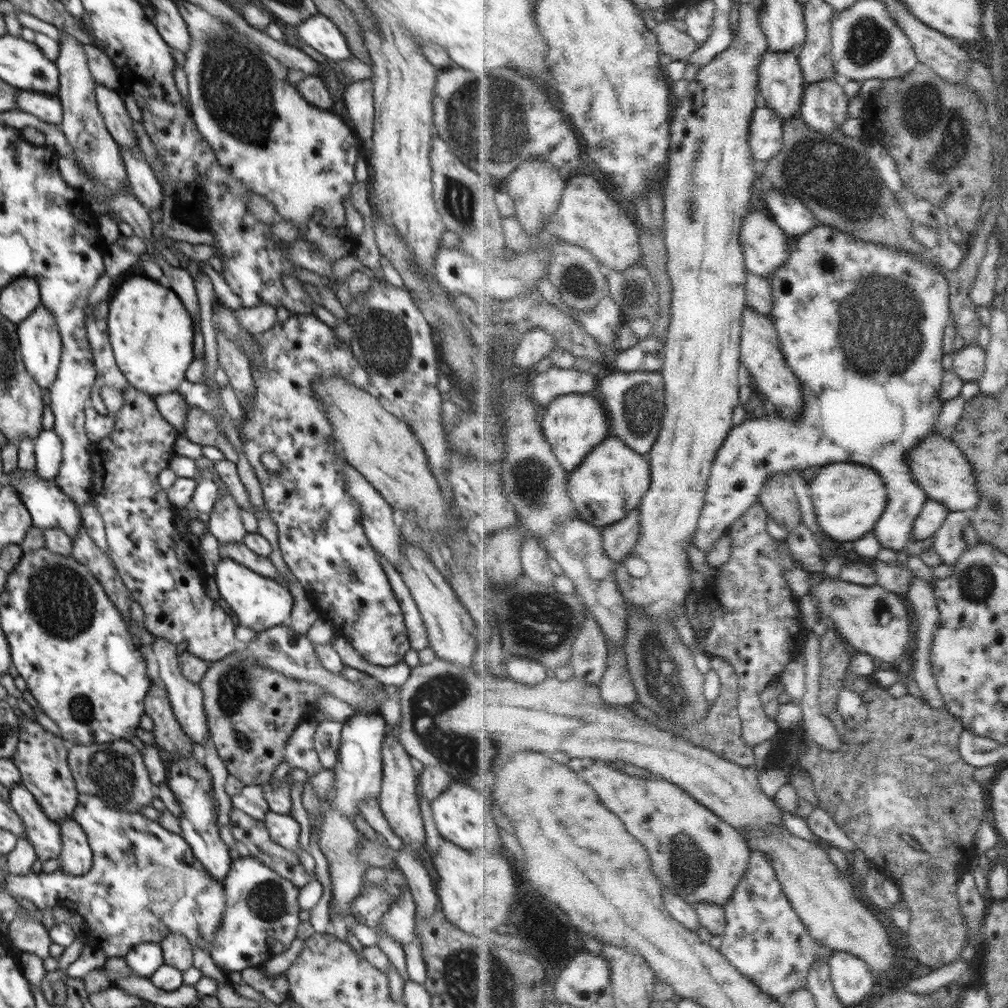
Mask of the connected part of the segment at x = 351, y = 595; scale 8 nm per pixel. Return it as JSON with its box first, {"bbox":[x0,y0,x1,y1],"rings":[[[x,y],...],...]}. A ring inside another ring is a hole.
{"bbox":[235,314,411,666],"rings":[[[292,314],[287,320],[283,322],[276,322],[270,330],[256,334],[255,337],[261,344],[261,354],[259,354],[259,356],[255,356],[253,360],[250,360],[251,370],[255,380],[256,395],[254,395],[254,399],[252,399],[252,404],[248,404],[246,405],[246,409],[242,409],[244,422],[240,428],[235,426],[235,429],[237,430],[240,436],[240,441],[242,442],[243,454],[250,462],[250,465],[254,468],[254,473],[261,482],[264,504],[266,504],[266,508],[268,509],[268,512],[270,512],[270,516],[278,528],[278,542],[282,558],[289,566],[294,576],[296,576],[299,580],[300,584],[302,584],[303,589],[305,591],[308,590],[308,592],[312,594],[312,598],[316,600],[317,609],[324,610],[323,612],[325,613],[325,618],[327,620],[331,620],[329,622],[334,624],[338,631],[342,632],[342,636],[350,644],[352,644],[354,650],[356,650],[356,652],[360,654],[364,660],[378,666],[394,666],[394,664],[398,664],[398,662],[403,662],[406,653],[411,649],[403,612],[400,608],[399,602],[396,600],[385,570],[382,566],[380,566],[379,560],[376,556],[376,551],[372,548],[372,545],[369,543],[363,532],[362,524],[360,523],[359,504],[355,501],[355,498],[352,498],[352,496],[348,494],[343,479],[344,466],[346,466],[348,462],[346,462],[345,459],[342,459],[343,450],[338,444],[338,441],[334,439],[334,433],[332,433],[332,427],[330,427],[330,419],[328,419],[328,413],[324,411],[324,405],[322,405],[322,403],[316,399],[316,395],[314,395],[313,382],[320,377],[342,375],[348,382],[354,383],[358,386],[360,390],[366,390],[368,394],[376,395],[378,402],[380,402],[390,413],[398,414],[398,412],[396,412],[398,407],[394,407],[392,403],[388,403],[388,401],[384,399],[384,396],[378,395],[378,392],[376,392],[373,386],[371,386],[366,369],[356,360],[356,357],[351,351],[349,345],[336,338],[333,329],[326,325],[326,323],[319,320],[316,314]],[[264,452],[274,452],[274,454],[276,454],[276,457],[280,460],[280,463],[282,463],[282,470],[280,470],[280,472],[270,473],[261,465],[261,454],[264,454]]]}

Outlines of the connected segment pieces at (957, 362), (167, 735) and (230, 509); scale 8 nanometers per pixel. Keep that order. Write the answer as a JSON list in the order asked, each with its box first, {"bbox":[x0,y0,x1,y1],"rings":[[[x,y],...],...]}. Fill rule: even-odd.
[{"bbox":[953,342,986,381],"rings":[[[972,342],[954,353],[953,369],[963,381],[976,381],[982,378],[986,363],[986,351],[977,343]]]},{"bbox":[145,680,193,754],"rings":[[[151,680],[149,694],[145,698],[145,714],[154,722],[151,730],[156,746],[167,754],[191,754],[193,744],[183,733],[180,723],[173,713],[166,689]]]},{"bbox":[207,491,246,558],"rings":[[[228,491],[219,494],[214,508],[210,512],[210,519],[207,524],[208,530],[218,540],[220,556],[227,558],[227,552],[223,548],[228,543],[241,543],[246,537],[246,530],[242,524],[241,507],[236,499]]]}]

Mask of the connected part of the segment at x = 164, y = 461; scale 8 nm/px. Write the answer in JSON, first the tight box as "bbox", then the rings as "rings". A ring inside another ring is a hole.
{"bbox":[85,299,239,662],"rings":[[[108,299],[99,302],[91,308],[85,319],[87,337],[97,370],[90,402],[100,415],[107,417],[108,408],[101,398],[100,391],[104,386],[108,386],[122,393],[124,404],[114,416],[114,430],[106,438],[92,441],[89,446],[93,473],[90,497],[96,502],[96,510],[100,512],[106,527],[110,558],[117,567],[118,574],[123,578],[124,584],[129,588],[131,598],[142,606],[144,626],[148,632],[173,643],[187,642],[185,650],[202,660],[214,662],[231,654],[239,645],[234,636],[236,619],[231,617],[219,602],[206,596],[204,590],[206,578],[202,577],[204,572],[196,567],[200,562],[202,563],[197,546],[193,539],[184,539],[174,526],[175,508],[168,500],[167,491],[160,487],[158,475],[169,467],[175,456],[173,448],[180,434],[161,416],[155,398],[132,386],[119,369],[108,334],[109,304]]]}

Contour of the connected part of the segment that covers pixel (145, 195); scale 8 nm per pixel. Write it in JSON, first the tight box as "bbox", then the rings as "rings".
{"bbox":[120,146,164,213],"rings":[[[137,146],[120,150],[134,197],[148,209],[149,213],[155,208],[161,208],[164,201],[162,184],[158,183],[156,175],[144,159],[142,149]]]}

